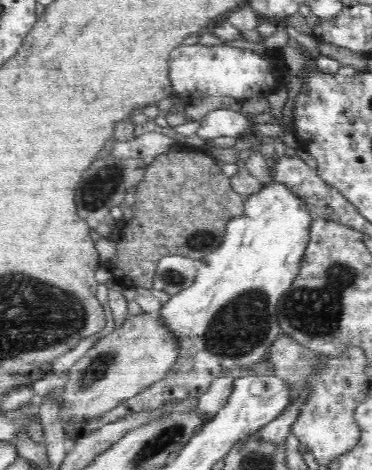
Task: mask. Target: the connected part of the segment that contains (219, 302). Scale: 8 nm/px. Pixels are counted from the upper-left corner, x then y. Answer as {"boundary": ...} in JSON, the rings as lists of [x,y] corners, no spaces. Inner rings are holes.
{"boundary":[[[274,180],[256,194],[247,197],[243,204],[243,215],[231,218],[226,223],[226,233],[218,249],[202,257],[195,281],[187,289],[171,296],[160,308],[161,320],[179,340],[179,357],[167,371],[167,375],[163,380],[147,387],[139,395],[121,402],[106,414],[83,423],[80,428],[77,422],[69,422],[64,431],[72,435],[72,442],[80,435],[89,435],[108,423],[127,417],[130,413],[157,409],[165,402],[198,398],[230,367],[249,370],[254,363],[261,361],[273,342],[283,334],[278,322],[278,303],[299,275],[301,261],[310,243],[309,229],[313,218],[315,217],[309,212],[307,202],[297,198],[283,183]]]}

